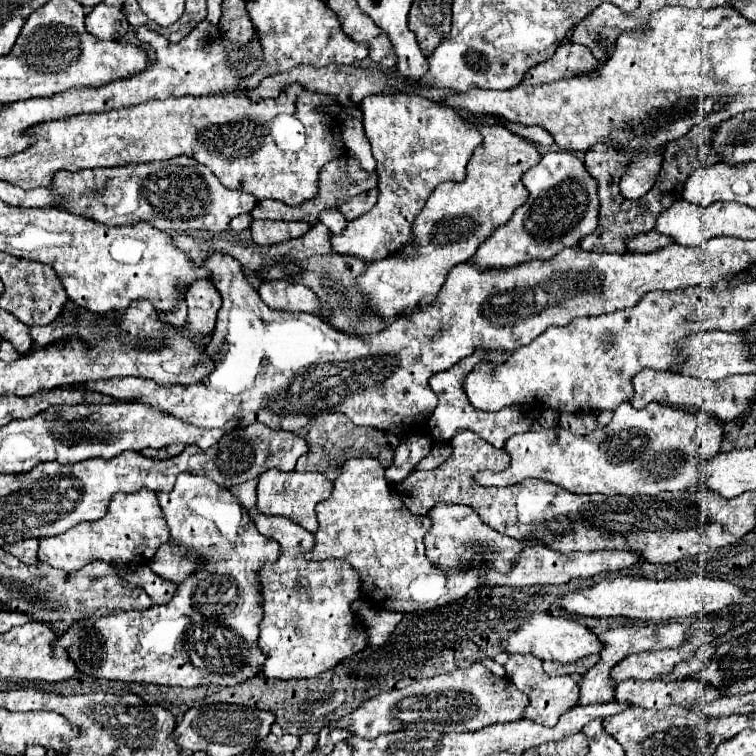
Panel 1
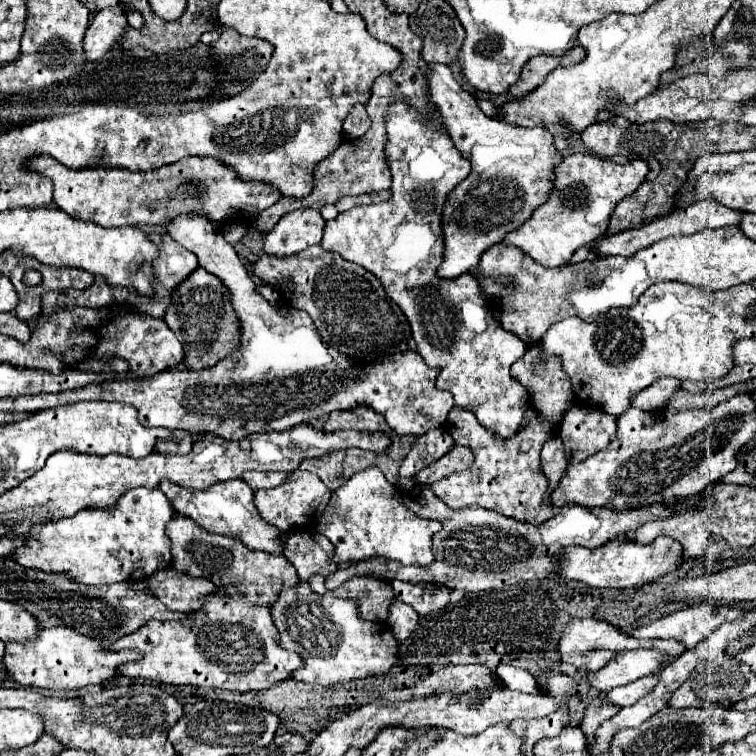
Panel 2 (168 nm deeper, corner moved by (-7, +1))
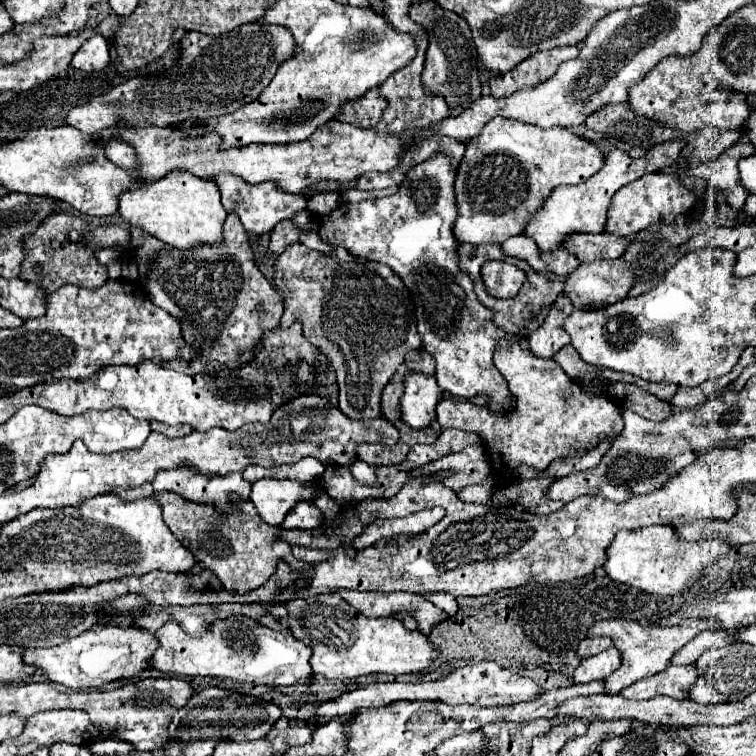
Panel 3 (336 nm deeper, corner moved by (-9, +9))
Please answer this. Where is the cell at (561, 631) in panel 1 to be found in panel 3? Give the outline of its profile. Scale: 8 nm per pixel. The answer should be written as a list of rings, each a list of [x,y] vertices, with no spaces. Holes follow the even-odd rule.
[[[606,619],[606,621],[598,621],[596,625],[592,625],[592,631],[588,631],[588,635],[598,635],[598,637],[610,637],[614,645],[618,647],[620,655],[622,655],[622,666],[606,679],[606,693],[620,693],[624,687],[636,683],[638,679],[650,677],[660,673],[662,669],[666,669],[668,661],[672,659],[672,655],[684,647],[696,633],[700,633],[700,625],[698,623],[686,623],[682,621],[680,625],[674,627],[656,627],[656,625],[640,625],[636,621],[626,621],[626,619]]]

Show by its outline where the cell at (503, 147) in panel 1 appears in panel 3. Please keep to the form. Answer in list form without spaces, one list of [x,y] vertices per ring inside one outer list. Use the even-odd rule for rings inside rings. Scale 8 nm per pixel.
[[[494,117],[476,141],[466,145],[466,153],[460,161],[456,173],[456,205],[458,219],[454,225],[454,235],[464,243],[500,243],[512,235],[522,235],[528,221],[540,211],[548,195],[564,183],[584,183],[604,165],[604,153],[588,139],[572,133],[570,129],[540,129],[524,125],[520,121],[510,121],[504,117]]]

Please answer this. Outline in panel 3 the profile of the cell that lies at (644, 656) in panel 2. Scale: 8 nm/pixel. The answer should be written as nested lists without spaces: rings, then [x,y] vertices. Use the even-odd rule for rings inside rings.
[[[610,647],[594,657],[582,659],[582,663],[574,669],[574,683],[588,683],[596,679],[606,679],[620,667],[620,653],[616,647]]]

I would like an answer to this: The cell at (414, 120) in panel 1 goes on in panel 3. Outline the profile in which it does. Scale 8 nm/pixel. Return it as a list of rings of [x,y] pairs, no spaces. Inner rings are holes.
[[[438,153],[436,157],[432,157],[432,161],[410,169],[396,195],[368,199],[360,203],[342,203],[338,209],[324,215],[320,225],[320,237],[324,237],[324,241],[332,245],[344,245],[352,255],[392,267],[396,275],[404,281],[408,291],[414,295],[418,333],[422,335],[422,347],[436,359],[438,387],[458,397],[488,393],[490,409],[504,413],[508,411],[512,397],[508,391],[508,383],[492,363],[492,355],[496,343],[500,343],[506,333],[494,325],[492,311],[480,305],[474,295],[472,279],[466,273],[460,273],[456,265],[456,239],[452,233],[458,213],[454,201],[454,175],[456,171],[448,165],[448,157],[444,157],[444,153]]]

